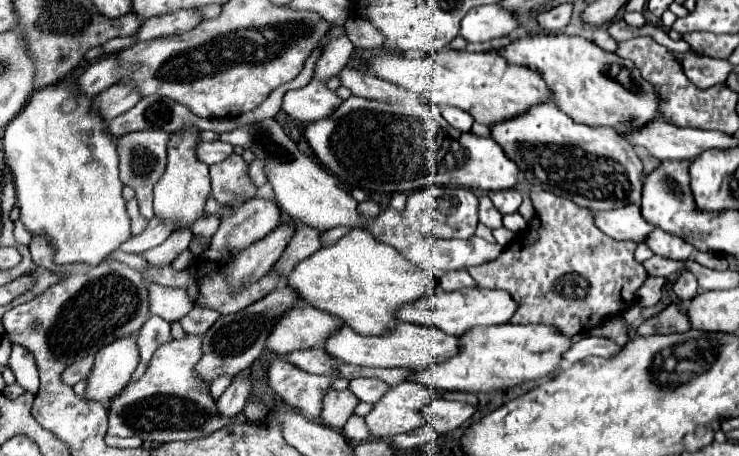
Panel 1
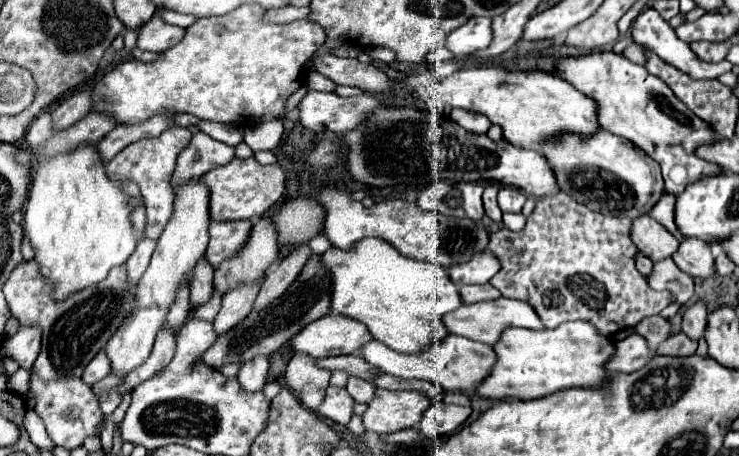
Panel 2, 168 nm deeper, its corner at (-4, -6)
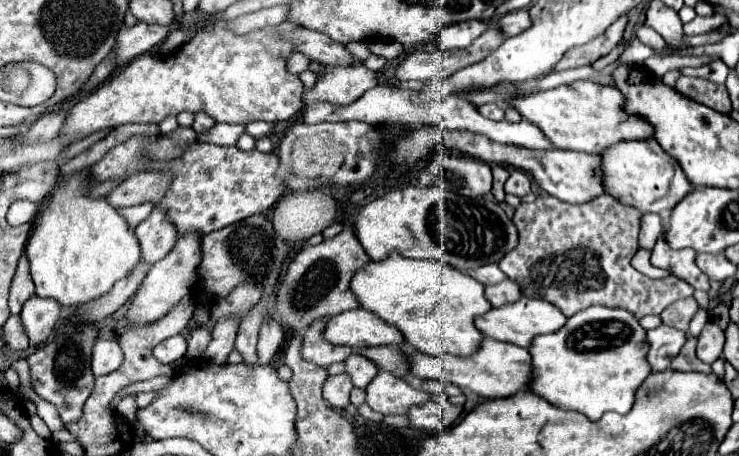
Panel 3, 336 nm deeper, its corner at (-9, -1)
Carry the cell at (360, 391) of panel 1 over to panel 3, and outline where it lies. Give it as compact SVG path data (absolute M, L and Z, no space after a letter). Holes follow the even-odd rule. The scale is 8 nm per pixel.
M351 354L347 360L345 360L345 368L347 368L347 374L351 376L353 384L361 390L365 390L369 386L369 382L377 376L379 368L375 368L373 362L367 362L367 358L359 358L359 354Z

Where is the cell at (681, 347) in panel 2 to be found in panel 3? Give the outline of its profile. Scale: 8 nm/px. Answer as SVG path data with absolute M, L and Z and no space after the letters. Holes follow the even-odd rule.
M689 334L687 340L685 340L685 346L681 348L679 356L673 358L671 366L673 366L675 370L683 370L683 372L707 372L707 374L709 374L709 372L711 372L711 366L699 362L697 356L695 356L695 342L697 342L697 340Z

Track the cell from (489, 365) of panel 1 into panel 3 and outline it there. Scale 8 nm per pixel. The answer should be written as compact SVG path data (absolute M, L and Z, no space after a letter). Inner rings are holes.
M605 306L577 312L561 330L533 338L527 350L531 352L529 390L561 410L583 412L593 422L605 412L627 414L633 406L635 390L651 374L645 362L645 330L637 318L625 310Z

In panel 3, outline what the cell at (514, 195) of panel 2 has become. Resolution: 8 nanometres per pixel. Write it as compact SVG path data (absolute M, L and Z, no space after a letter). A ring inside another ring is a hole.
M511 170L511 176L505 182L505 192L519 198L527 196L531 192L531 178L525 176L521 170Z

